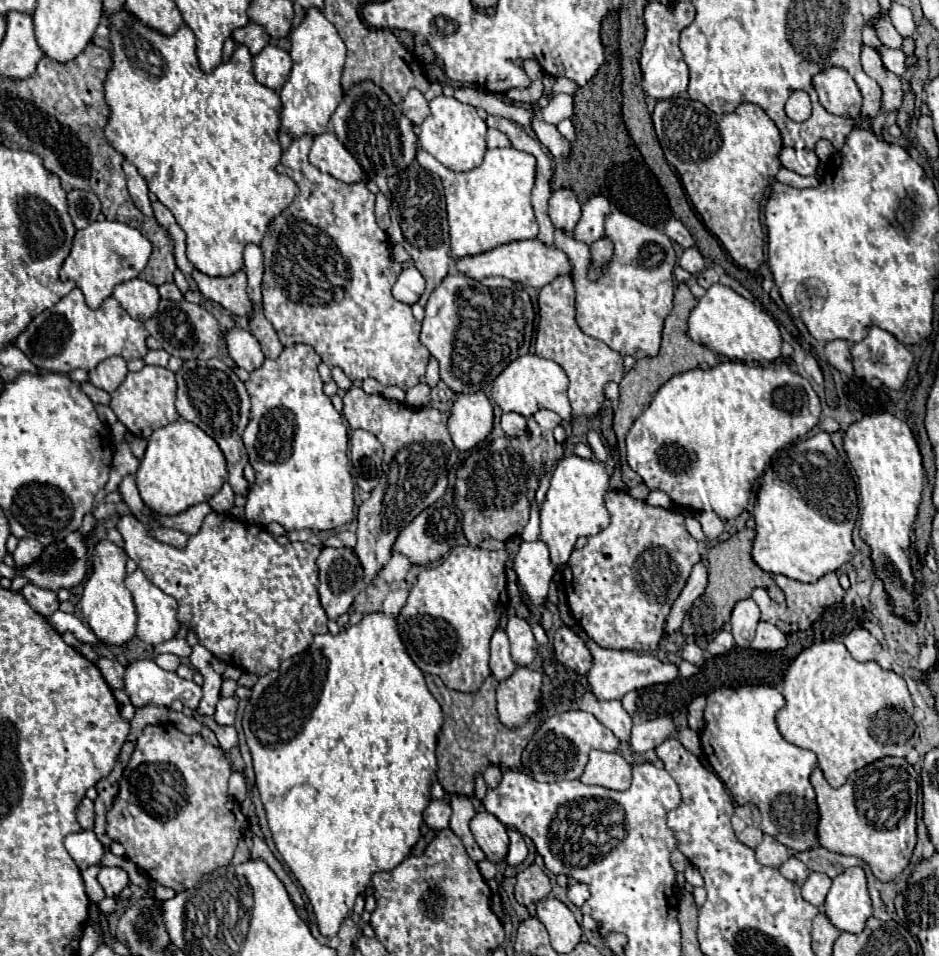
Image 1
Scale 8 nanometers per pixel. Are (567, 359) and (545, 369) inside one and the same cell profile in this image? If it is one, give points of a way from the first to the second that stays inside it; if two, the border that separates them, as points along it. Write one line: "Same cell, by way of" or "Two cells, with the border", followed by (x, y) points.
Two cells, with the border (536, 354), (538, 357), (555, 361), (566, 372), (569, 379), (567, 396), (575, 416)

